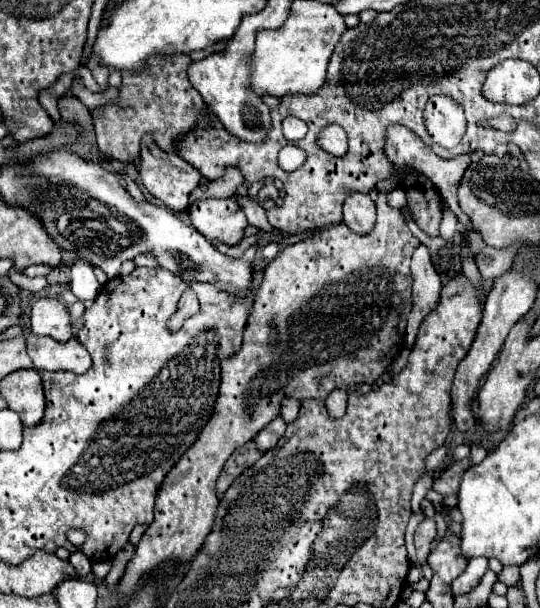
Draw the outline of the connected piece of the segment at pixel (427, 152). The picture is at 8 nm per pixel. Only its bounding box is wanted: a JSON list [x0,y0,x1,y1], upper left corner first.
[384,124,470,214]

